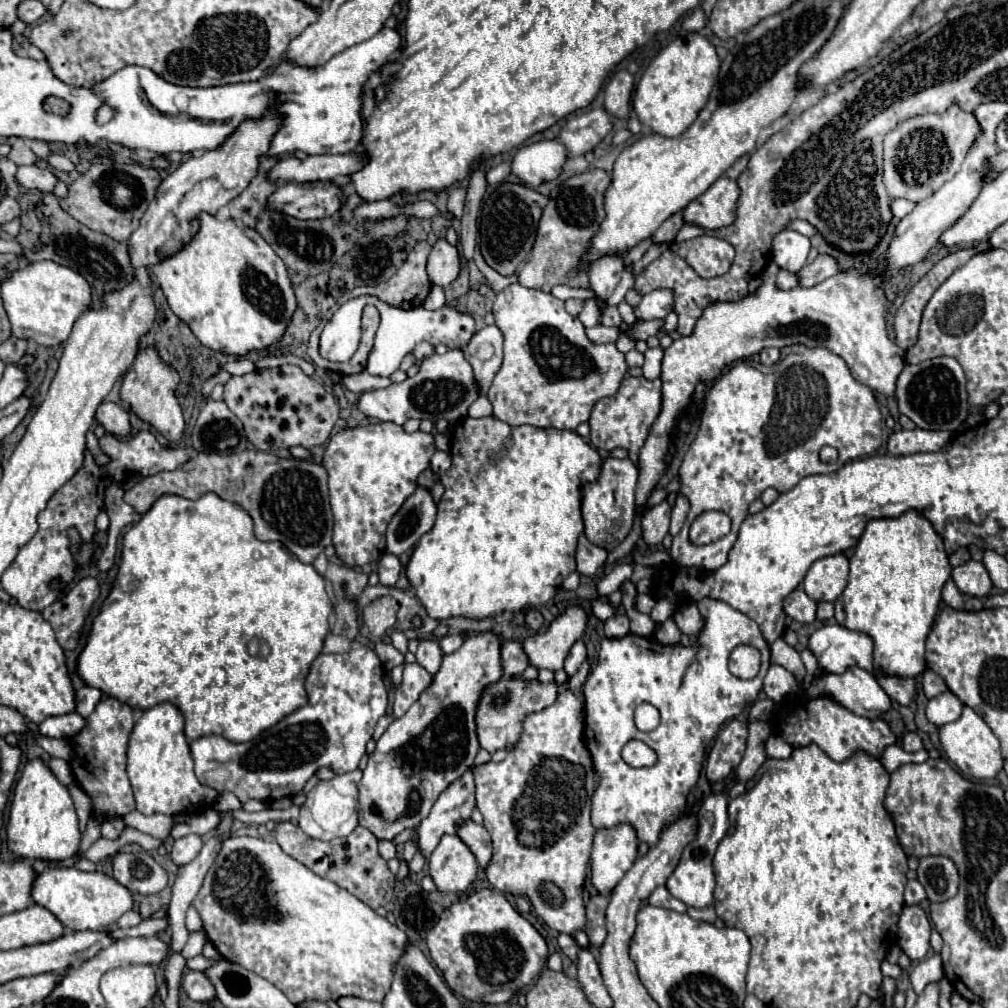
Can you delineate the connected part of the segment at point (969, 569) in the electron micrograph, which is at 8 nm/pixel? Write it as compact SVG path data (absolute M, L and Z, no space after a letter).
M969 560L963 566L953 568L953 582L963 594L975 596L975 598L985 598L993 590L993 582L981 562Z

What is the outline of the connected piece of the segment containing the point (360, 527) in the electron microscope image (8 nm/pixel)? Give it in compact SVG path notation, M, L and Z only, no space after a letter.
M379 422L369 426L345 428L339 434L331 436L325 454L323 468L329 474L329 494L331 494L331 510L333 510L333 546L341 562L347 566L363 566L375 564L385 552L385 530L393 514L401 508L401 504L413 494L417 488L417 476L429 468L429 460L435 454L433 436L421 430L407 434L401 426L393 422Z

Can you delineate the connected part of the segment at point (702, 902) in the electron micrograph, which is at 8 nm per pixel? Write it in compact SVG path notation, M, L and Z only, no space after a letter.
M735 778L730 779L721 792L713 792L709 798L703 800L701 808L695 814L697 820L697 836L693 842L689 842L681 854L681 860L677 864L677 868L673 870L673 874L667 878L667 890L671 896L675 896L677 900L685 902L687 906L695 906L695 908L705 908L713 904L713 888L715 888L715 876L713 876L713 854L717 844L721 842L721 838L725 836L725 832L729 830L728 817L728 792L739 781Z

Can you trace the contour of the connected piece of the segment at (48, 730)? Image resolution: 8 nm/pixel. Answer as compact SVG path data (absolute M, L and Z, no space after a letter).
M63 714L63 716L51 716L39 724L39 734L47 738L71 738L77 734L77 730L83 730L85 718L79 714Z

